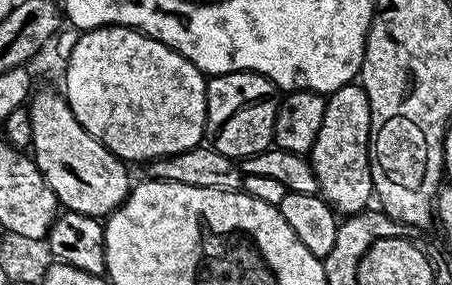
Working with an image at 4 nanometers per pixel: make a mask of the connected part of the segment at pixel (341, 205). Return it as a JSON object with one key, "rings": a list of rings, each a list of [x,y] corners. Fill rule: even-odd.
{"rings":[[[354,82],[328,93],[323,126],[319,126],[319,138],[315,138],[311,163],[318,193],[342,217],[366,211],[374,199],[373,179],[369,169],[370,134],[371,106],[360,83]]]}

